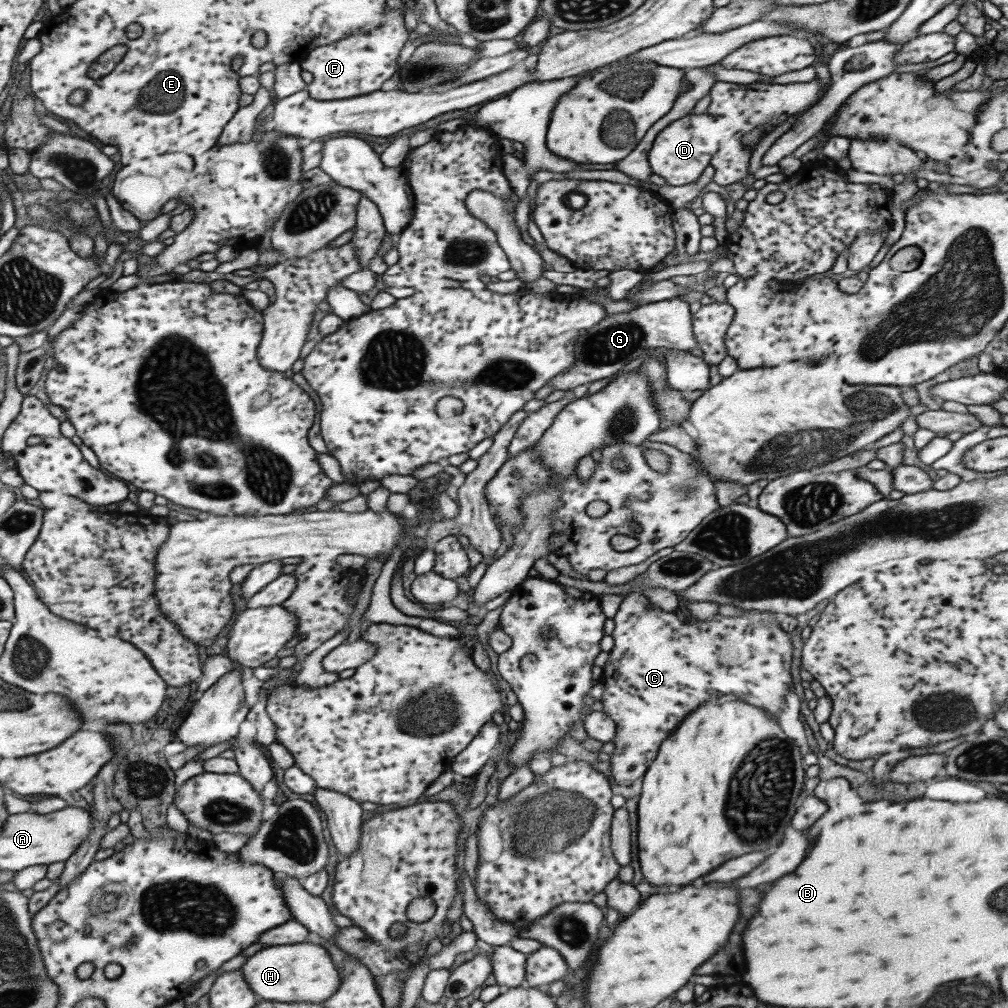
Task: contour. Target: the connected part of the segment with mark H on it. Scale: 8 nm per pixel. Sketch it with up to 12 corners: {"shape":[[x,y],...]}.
{"shape":[[279,944],[246,958],[260,1000],[322,1003],[339,970],[320,945]]}

